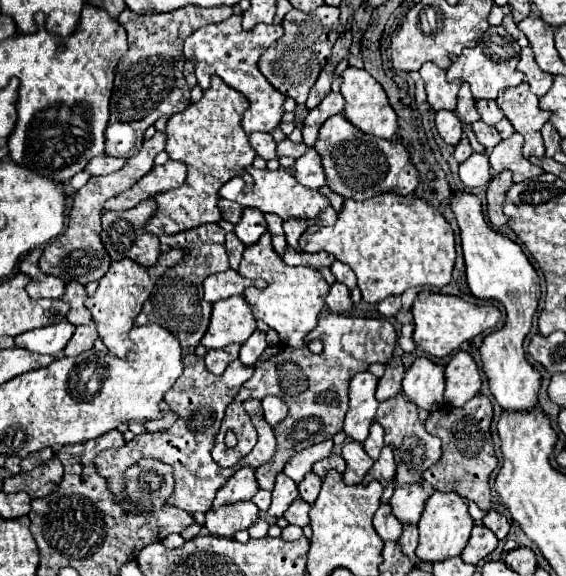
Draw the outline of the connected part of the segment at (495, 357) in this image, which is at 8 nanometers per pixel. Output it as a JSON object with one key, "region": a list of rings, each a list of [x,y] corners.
{"region":[[[456,194],[452,198],[452,210],[456,214],[460,234],[462,234],[462,250],[466,260],[466,278],[470,290],[478,298],[494,298],[500,300],[506,308],[506,322],[500,330],[490,332],[482,346],[482,366],[488,376],[490,390],[502,410],[508,412],[530,412],[538,406],[538,390],[542,384],[542,374],[526,360],[524,354],[524,334],[532,328],[532,318],[538,310],[538,274],[522,248],[510,240],[508,236],[492,230],[482,214],[482,202],[472,194]]]}

